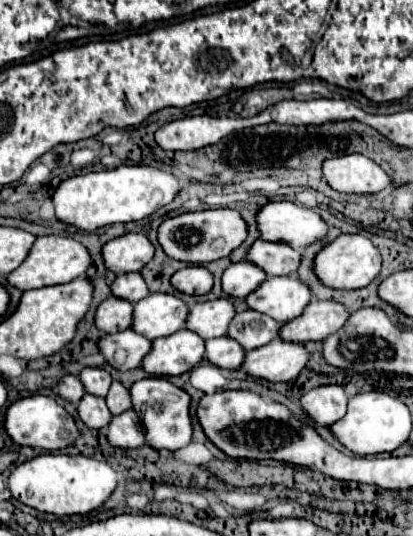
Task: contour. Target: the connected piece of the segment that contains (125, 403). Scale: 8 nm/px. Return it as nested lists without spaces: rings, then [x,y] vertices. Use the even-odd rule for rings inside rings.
[[[112,382],[110,392],[106,394],[106,404],[112,414],[122,414],[132,408],[132,400],[128,396],[128,388],[124,388],[120,382]]]

